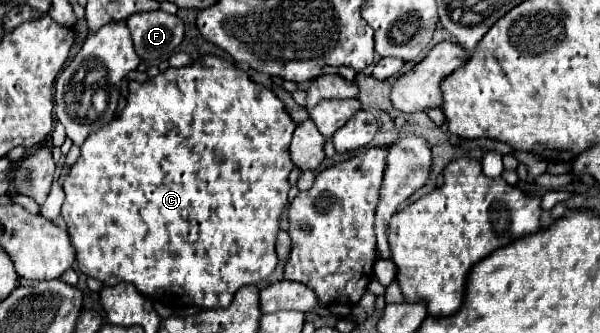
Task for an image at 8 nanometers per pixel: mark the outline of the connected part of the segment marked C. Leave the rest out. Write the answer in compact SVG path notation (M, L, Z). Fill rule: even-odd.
M213 55L199 59L189 67L179 67L179 69L169 67L167 71L159 73L155 79L147 83L131 81L125 109L111 123L107 123L105 127L101 127L99 131L87 137L87 143L83 143L81 147L81 157L77 159L77 163L71 167L69 175L63 181L67 197L61 215L67 223L67 231L77 253L77 269L87 277L101 281L103 285L115 285L121 281L133 283L139 293L153 299L157 293L157 299L161 301L179 299L181 303L205 307L205 309L229 307L239 287L255 285L267 279L277 265L275 237L279 233L279 217L287 205L287 193L289 193L287 175L293 169L293 161L289 157L289 143L293 131L295 131L295 123L291 121L287 111L283 109L283 103L277 99L273 91L253 83L245 71Z

